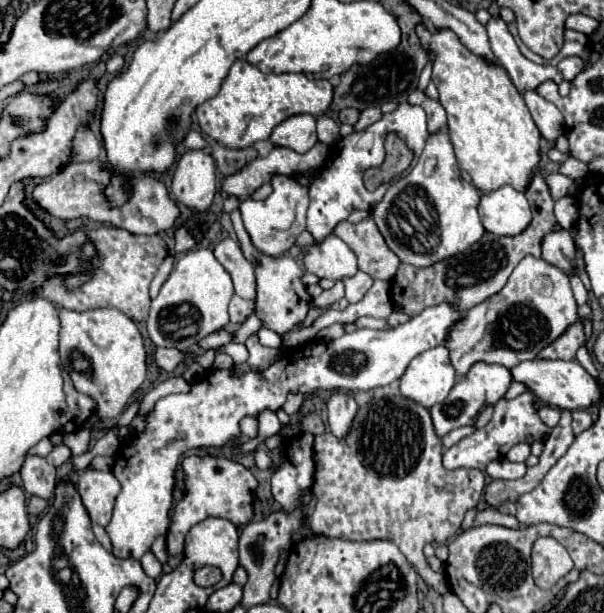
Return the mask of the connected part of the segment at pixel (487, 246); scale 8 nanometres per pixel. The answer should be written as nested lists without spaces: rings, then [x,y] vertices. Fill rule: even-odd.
[[[538,174],[532,176],[526,198],[532,208],[532,222],[526,230],[522,230],[516,236],[496,236],[492,232],[486,232],[476,244],[460,252],[458,256],[450,256],[446,260],[440,260],[428,268],[416,268],[410,264],[400,264],[396,276],[390,284],[390,296],[394,310],[402,310],[408,316],[420,314],[428,306],[436,306],[440,302],[450,304],[458,312],[468,312],[472,306],[484,302],[492,294],[500,292],[516,268],[516,264],[526,256],[540,256],[540,236],[544,232],[552,232],[552,226],[556,224],[554,218],[554,200],[550,198],[548,186],[544,180],[538,180]]]

